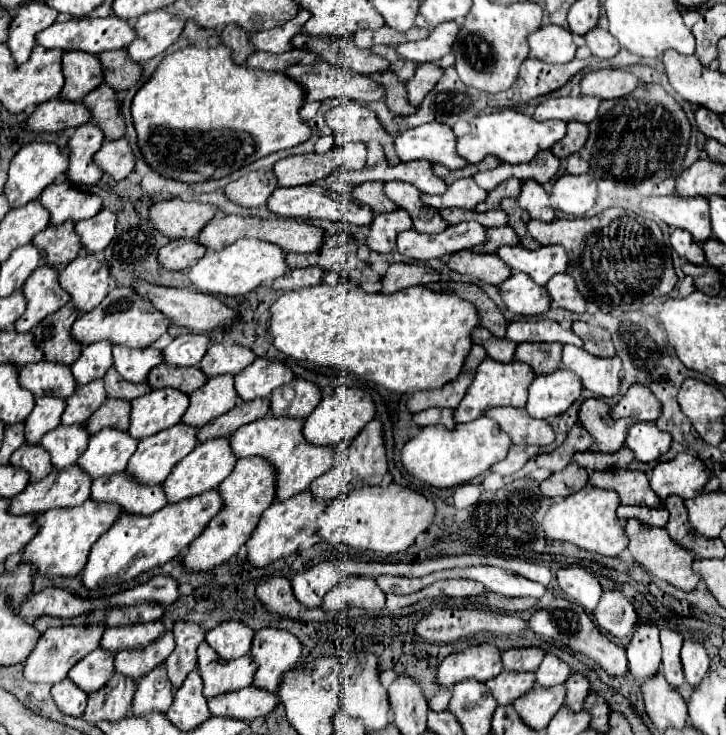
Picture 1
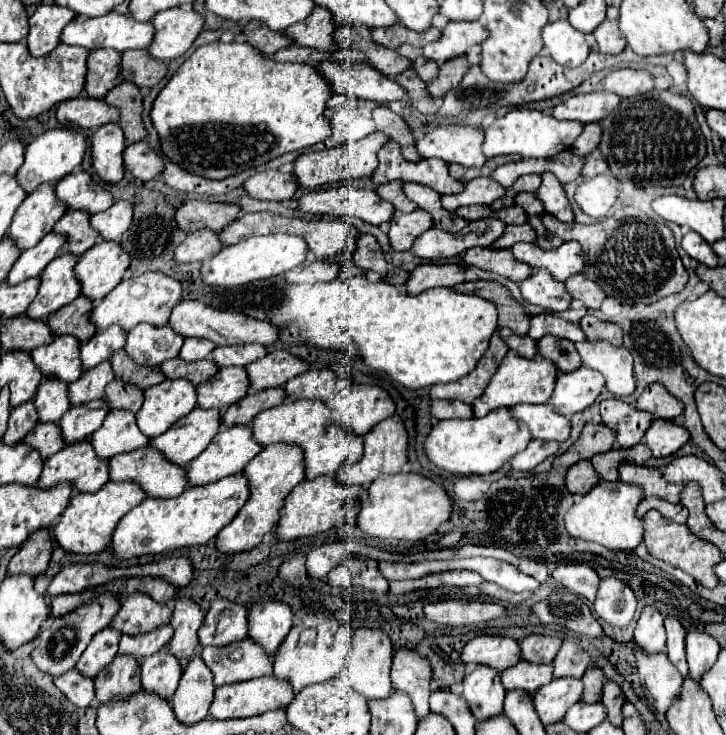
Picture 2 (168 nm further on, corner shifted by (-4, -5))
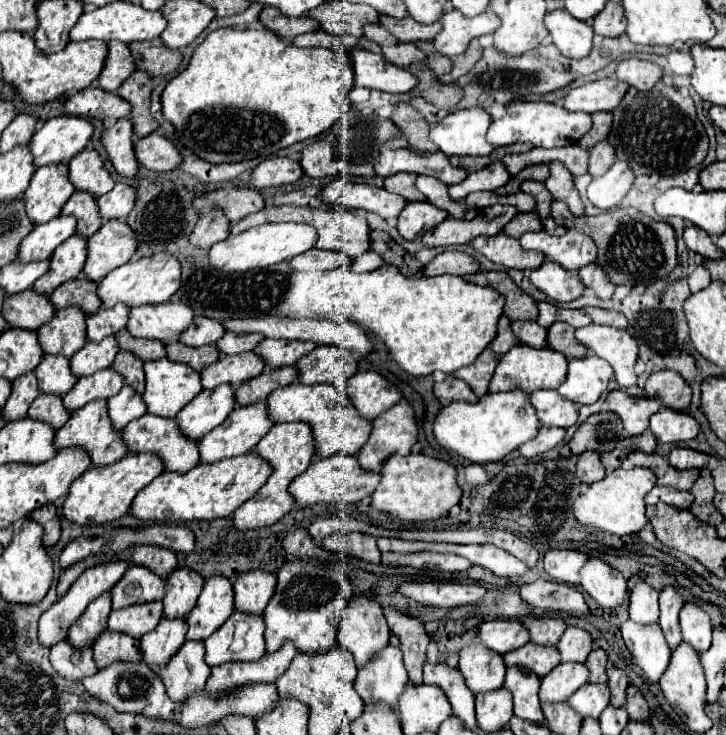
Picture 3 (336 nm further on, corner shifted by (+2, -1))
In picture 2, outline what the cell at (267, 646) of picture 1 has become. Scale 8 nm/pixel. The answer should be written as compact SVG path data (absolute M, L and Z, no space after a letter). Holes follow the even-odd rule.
M259 599L249 607L247 623L247 633L269 653L269 657L273 657L275 649L279 649L279 643L283 643L283 637L293 627L293 611L283 601Z

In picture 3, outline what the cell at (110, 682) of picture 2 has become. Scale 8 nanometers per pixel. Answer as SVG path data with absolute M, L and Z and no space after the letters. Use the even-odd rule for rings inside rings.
M105 629L99 635L97 643L93 645L93 657L99 669L105 669L107 665L115 661L141 661L143 659L137 639L125 633L113 633L109 629Z

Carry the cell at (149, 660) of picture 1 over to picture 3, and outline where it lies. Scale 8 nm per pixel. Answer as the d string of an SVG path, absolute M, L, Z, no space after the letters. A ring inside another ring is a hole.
M147 603L147 605L133 605L127 609L117 609L109 615L109 629L115 633L125 633L135 639L141 639L153 627L159 625L163 617L163 603Z

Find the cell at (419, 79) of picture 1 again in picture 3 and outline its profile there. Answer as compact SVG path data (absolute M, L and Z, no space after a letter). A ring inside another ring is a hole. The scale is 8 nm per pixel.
M477 39L475 41L471 41L469 43L469 47L459 55L459 57L455 57L453 59L453 69L451 69L451 73L447 73L447 75L441 75L439 77L439 81L441 83L455 83L461 75L465 75L477 61L479 61L479 57L481 57L481 47L479 47L479 43L477 43Z

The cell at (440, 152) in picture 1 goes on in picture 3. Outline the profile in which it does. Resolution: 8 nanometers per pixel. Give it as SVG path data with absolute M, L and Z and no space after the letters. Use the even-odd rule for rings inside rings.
M461 109L449 113L443 121L431 127L429 141L445 155L489 155L495 147L485 141L485 133L491 125L491 117L485 109Z

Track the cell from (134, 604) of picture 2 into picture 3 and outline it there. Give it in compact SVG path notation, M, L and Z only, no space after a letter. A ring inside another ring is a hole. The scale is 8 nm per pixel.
M131 565L127 573L121 577L121 581L111 589L111 603L113 609L121 609L137 603L161 601L163 595L165 595L165 579L157 577L145 567Z

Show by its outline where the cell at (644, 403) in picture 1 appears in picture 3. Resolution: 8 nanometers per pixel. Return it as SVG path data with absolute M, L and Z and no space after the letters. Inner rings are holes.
M659 371L647 379L645 397L659 399L665 407L671 407L671 409L687 411L691 401L691 389L679 373Z

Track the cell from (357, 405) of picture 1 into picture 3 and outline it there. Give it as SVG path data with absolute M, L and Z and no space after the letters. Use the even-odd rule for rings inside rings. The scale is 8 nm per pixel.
M375 371L355 373L347 381L345 393L349 395L357 413L369 421L379 417L401 399L401 393Z

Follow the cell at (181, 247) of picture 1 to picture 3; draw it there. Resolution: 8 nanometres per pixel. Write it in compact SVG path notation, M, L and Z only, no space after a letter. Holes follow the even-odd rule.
M211 211L207 215L201 215L191 237L189 243L193 247L205 247L209 249L211 245L215 245L217 241L223 241L229 237L229 221L225 219L225 215L219 211Z

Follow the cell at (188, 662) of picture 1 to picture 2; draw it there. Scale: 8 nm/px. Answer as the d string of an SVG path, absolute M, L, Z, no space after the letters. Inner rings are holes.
M189 597L173 599L171 627L175 629L175 633L169 647L171 653L175 653L175 657L181 661L181 665L187 665L187 661L195 655L195 649L199 647L197 643L199 625L203 625L201 607Z

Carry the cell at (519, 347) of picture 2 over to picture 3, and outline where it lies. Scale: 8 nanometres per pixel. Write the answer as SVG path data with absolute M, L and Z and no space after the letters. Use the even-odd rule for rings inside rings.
M513 321L513 323L511 323L511 331L513 331L513 335L519 339L519 343L531 345L533 349L545 347L547 329L539 327L535 321Z

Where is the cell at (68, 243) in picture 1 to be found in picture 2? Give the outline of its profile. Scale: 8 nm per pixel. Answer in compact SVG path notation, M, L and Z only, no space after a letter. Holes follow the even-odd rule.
M73 209L73 211L65 213L55 223L53 231L67 235L65 251L69 251L73 255L83 255L87 249L91 249L97 243L99 233L91 227L89 217L91 217L89 211L77 211L77 209Z

